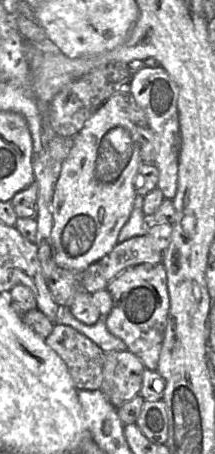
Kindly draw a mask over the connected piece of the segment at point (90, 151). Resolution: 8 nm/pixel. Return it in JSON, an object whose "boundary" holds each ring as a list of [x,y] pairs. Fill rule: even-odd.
{"boundary":[[[128,92],[115,93],[85,122],[83,128],[73,137],[73,145],[62,164],[55,186],[51,202],[54,260],[58,267],[74,273],[83,272],[112,251],[133,210],[137,195],[133,181],[143,162],[137,143],[137,125],[126,113],[128,99]]]}

